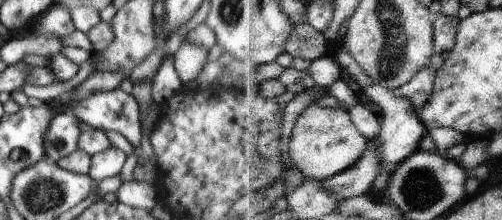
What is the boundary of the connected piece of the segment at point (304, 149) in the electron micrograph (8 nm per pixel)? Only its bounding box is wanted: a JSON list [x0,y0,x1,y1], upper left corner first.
[286,101,371,182]

